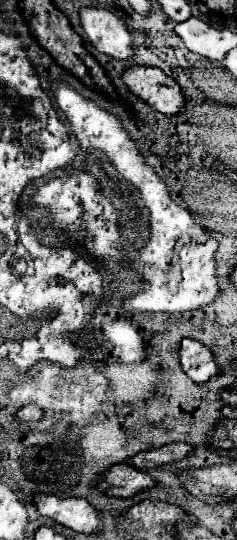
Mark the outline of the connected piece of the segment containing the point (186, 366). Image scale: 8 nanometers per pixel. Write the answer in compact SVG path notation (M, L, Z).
M183 339L179 349L179 359L183 365L183 371L195 381L195 383L207 383L213 377L221 375L219 365L215 363L215 357L209 347L205 347L199 341Z

